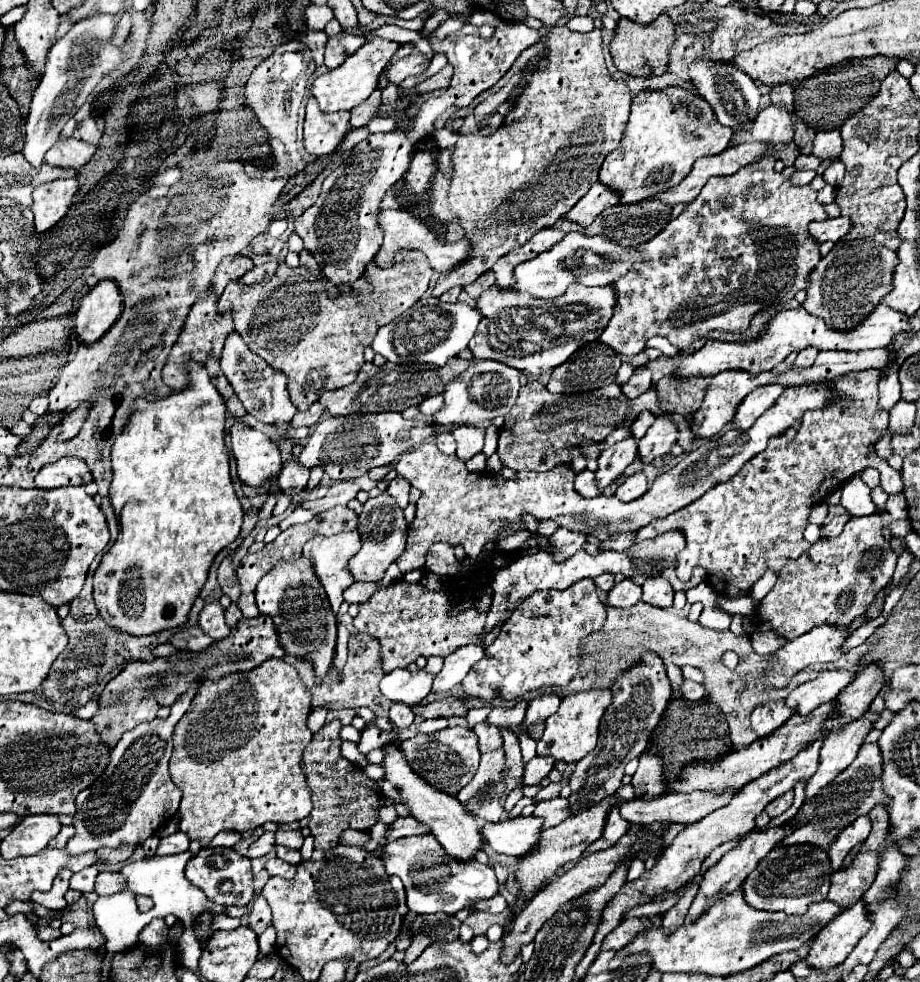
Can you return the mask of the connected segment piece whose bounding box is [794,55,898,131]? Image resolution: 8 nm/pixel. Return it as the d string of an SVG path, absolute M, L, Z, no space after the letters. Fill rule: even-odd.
M876 55L876 57L872 57L872 59L848 59L846 63L838 63L838 65L834 65L834 67L830 67L830 69L826 69L826 71L820 71L818 75L812 75L812 79L804 79L802 83L798 83L796 87L794 87L794 111L796 111L796 115L808 125L808 127L812 127L812 129L816 129L818 127L818 131L828 131L828 129L840 129L842 127L842 123L850 117L850 115L854 115L854 113L858 113L862 107L866 107L872 99L874 99L874 95L878 93L878 87L880 87L880 81L886 77L886 75L890 75L890 71L894 71L896 69L896 65L898 65L898 59L890 59L890 57L882 57L882 55ZM848 63L856 63L854 65L854 69L844 69L844 71L840 71L840 81L834 81L834 67L846 67Z

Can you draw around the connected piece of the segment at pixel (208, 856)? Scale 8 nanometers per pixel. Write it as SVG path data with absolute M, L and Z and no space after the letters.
M226 847L200 849L200 853L194 859L190 859L190 863L186 865L186 879L192 885L200 887L212 903L248 907L254 899L250 859L244 855L238 855L234 849L226 849Z

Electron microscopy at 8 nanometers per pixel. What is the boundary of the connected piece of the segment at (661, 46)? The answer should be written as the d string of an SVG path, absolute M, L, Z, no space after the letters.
M666 13L658 15L654 23L648 23L646 27L638 23L630 23L630 19L620 19L614 31L614 37L610 39L610 55L614 59L614 65L618 71L624 71L628 75L640 77L640 75L662 75L668 65L668 49L674 41L674 23Z

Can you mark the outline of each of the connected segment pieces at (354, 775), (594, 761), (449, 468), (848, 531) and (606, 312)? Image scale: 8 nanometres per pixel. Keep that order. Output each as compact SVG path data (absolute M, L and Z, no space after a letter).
M338 719L326 723L308 743L302 755L302 769L306 773L308 789L312 791L312 813L310 813L310 831L316 839L314 849L328 851L336 847L340 833L348 827L358 831L368 831L376 823L376 809L380 807L380 789L370 781L360 767L350 763L340 755L340 727Z
M642 655L642 663L638 663L638 667L622 671L622 675L612 681L610 693L612 705L602 715L598 745L590 755L576 763L576 771L570 775L570 815L588 811L590 807L596 807L602 799L614 795L614 791L622 783L626 761L644 753L650 733L654 731L666 705L670 703L672 687L664 671L662 659L658 659L658 655Z
M814 383L786 387L784 393L778 397L778 403L774 403L774 407L760 415L760 419L748 431L730 429L716 441L706 441L704 445L688 453L678 465L658 475L652 483L652 489L648 489L642 497L630 503L622 503L620 499L606 495L598 495L594 499L578 495L574 491L574 471L568 465L558 465L546 473L522 471L516 475L516 479L498 479L492 475L466 471L464 461L460 461L456 455L444 455L434 441L426 441L418 449L404 453L394 467L398 477L404 477L412 487L420 489L422 493L416 505L416 519L410 523L406 549L398 557L398 567L402 573L408 573L412 569L424 571L426 551L436 541L444 541L450 545L460 543L466 555L476 557L484 549L486 541L498 541L496 533L502 523L512 523L514 531L524 529L524 523L520 519L522 511L534 515L538 521L552 519L560 527L566 527L570 531L582 535L596 535L600 541L608 539L612 533L634 533L640 527L648 525L652 519L666 517L696 501L710 487L718 483L728 483L730 477L734 477L736 471L748 459L766 449L768 439L782 435L788 427L800 421L806 411L822 409L834 401L836 391L832 383L832 389L828 389L828 385L824 385L824 389L810 389L812 385Z
M880 514L852 516L844 525L842 535L818 539L810 545L810 551L804 551L802 557L792 559L782 567L776 585L758 603L752 623L754 627L768 625L786 641L824 623L848 627L866 613L874 595L890 583L896 559L898 555L892 551L890 541L882 535Z
M570 285L564 295L550 301L530 295L500 293L492 287L478 299L482 319L468 347L476 359L494 359L538 377L562 365L580 345L596 341L612 317L614 305L616 293L610 287Z

